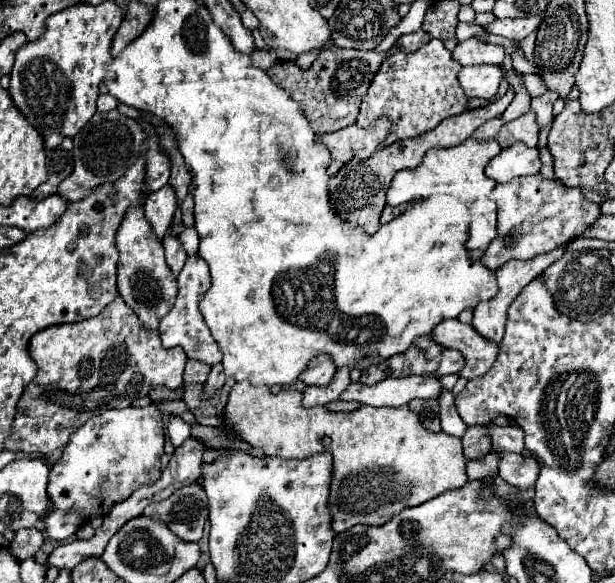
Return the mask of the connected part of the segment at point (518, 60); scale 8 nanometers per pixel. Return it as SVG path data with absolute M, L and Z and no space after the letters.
M517 48L513 54L511 54L511 60L513 60L513 68L517 68L519 72L539 72L525 56L523 56L523 50L521 48Z

